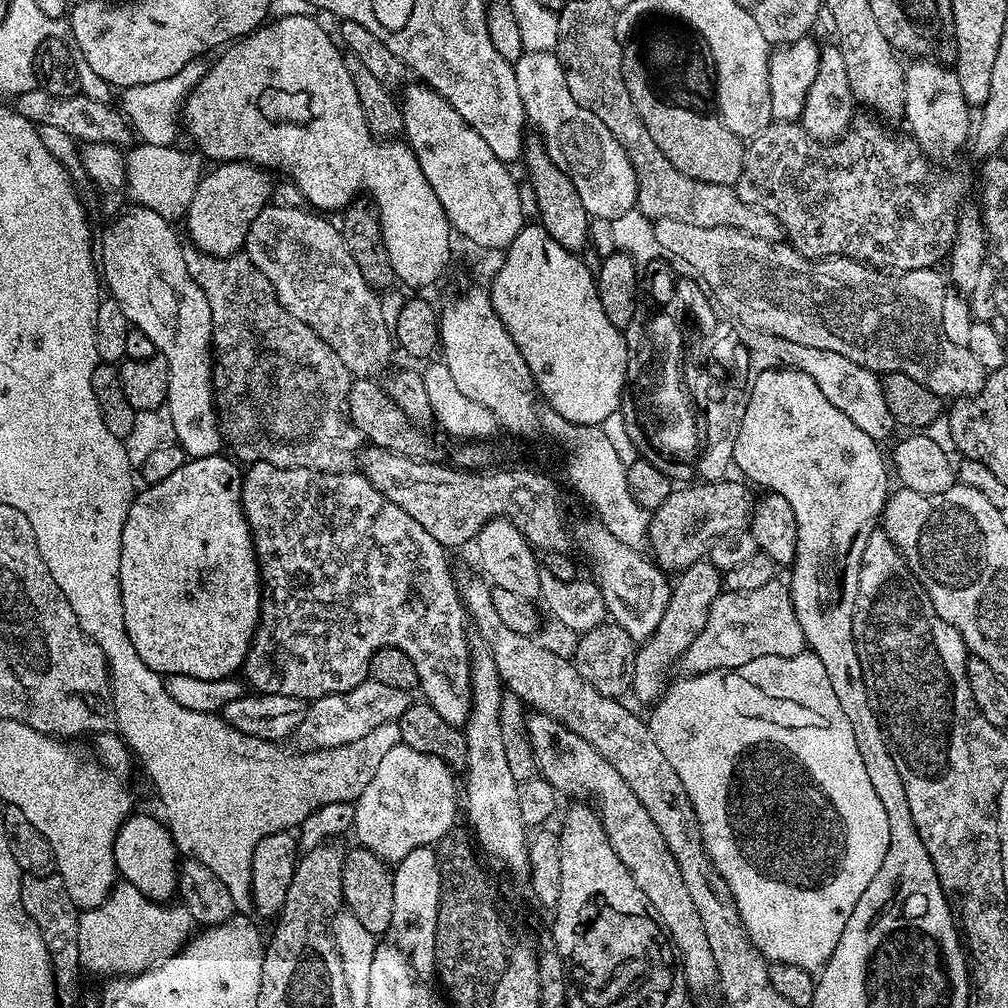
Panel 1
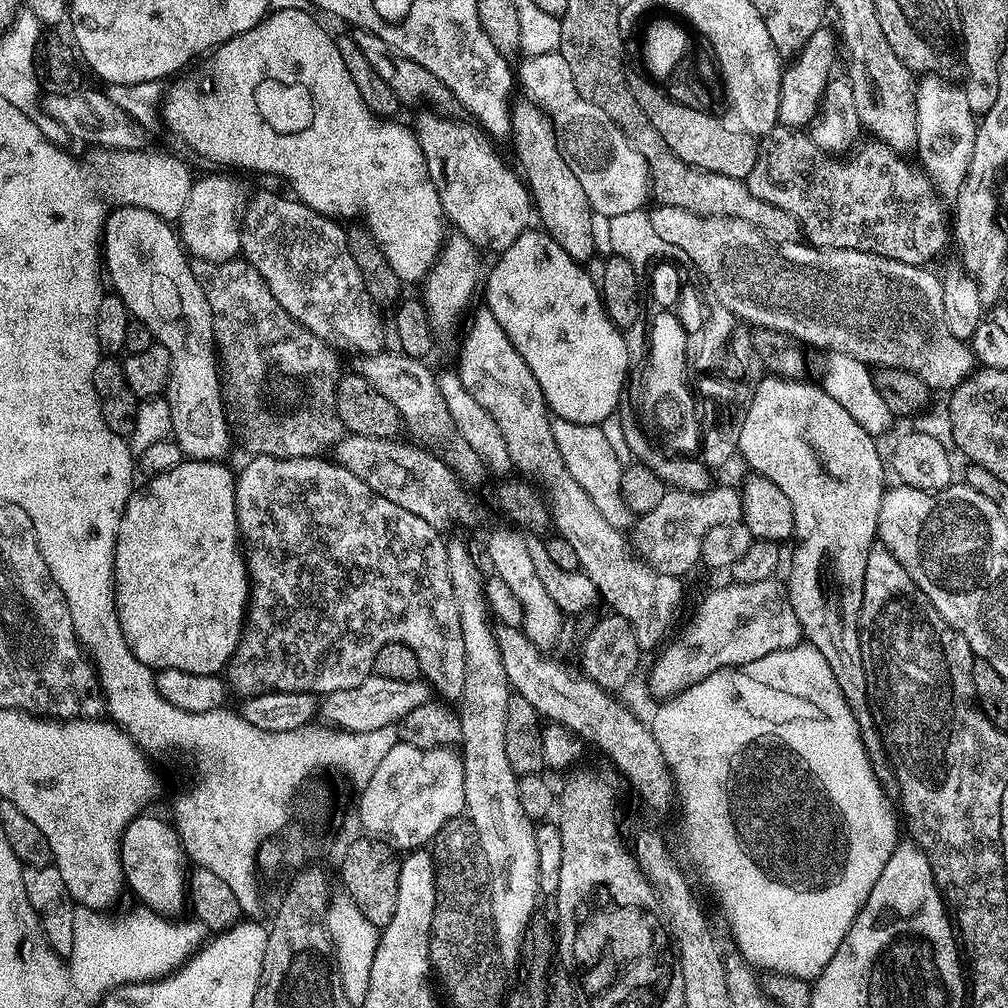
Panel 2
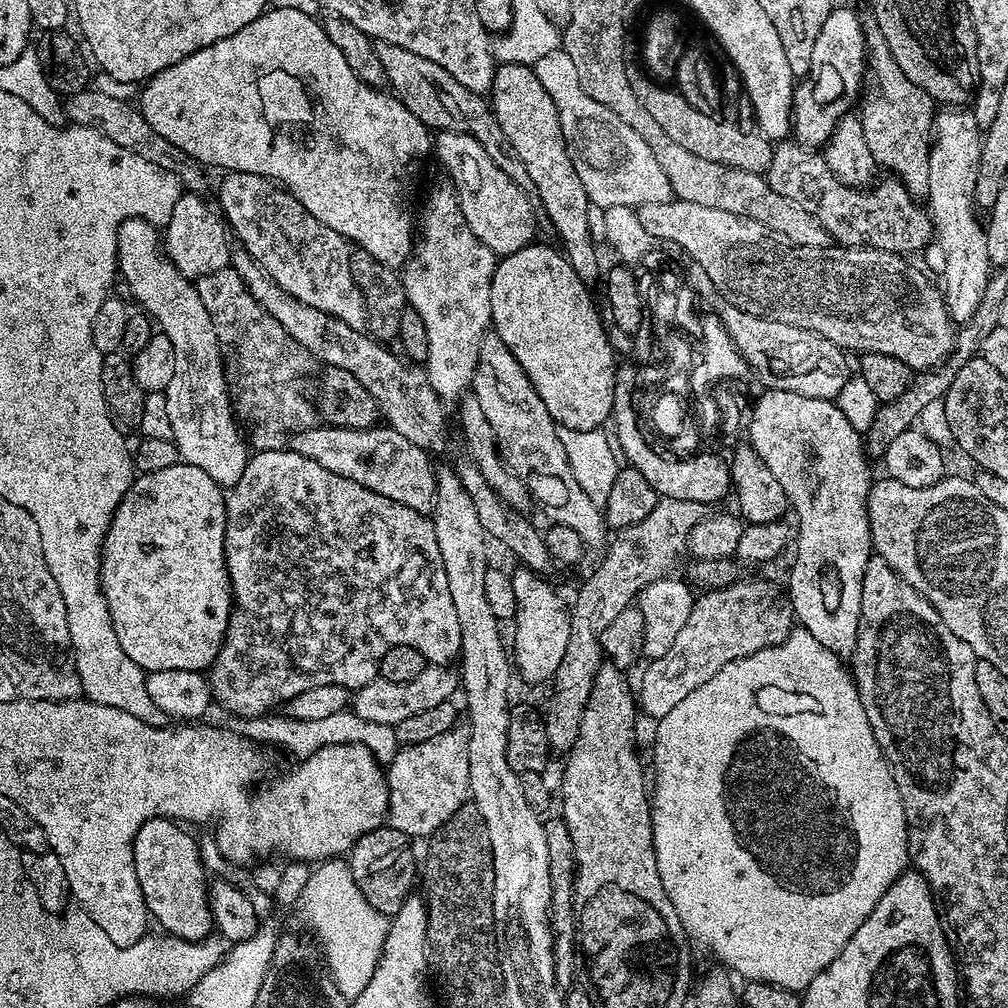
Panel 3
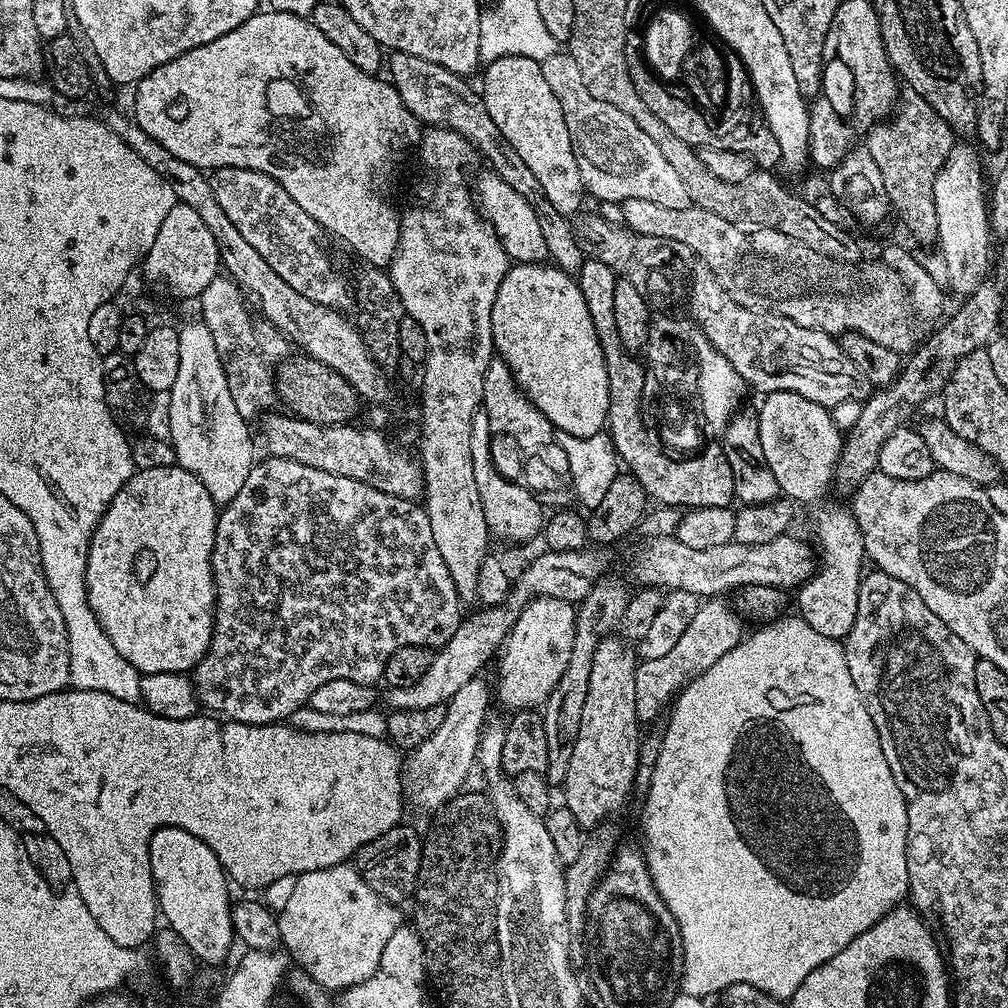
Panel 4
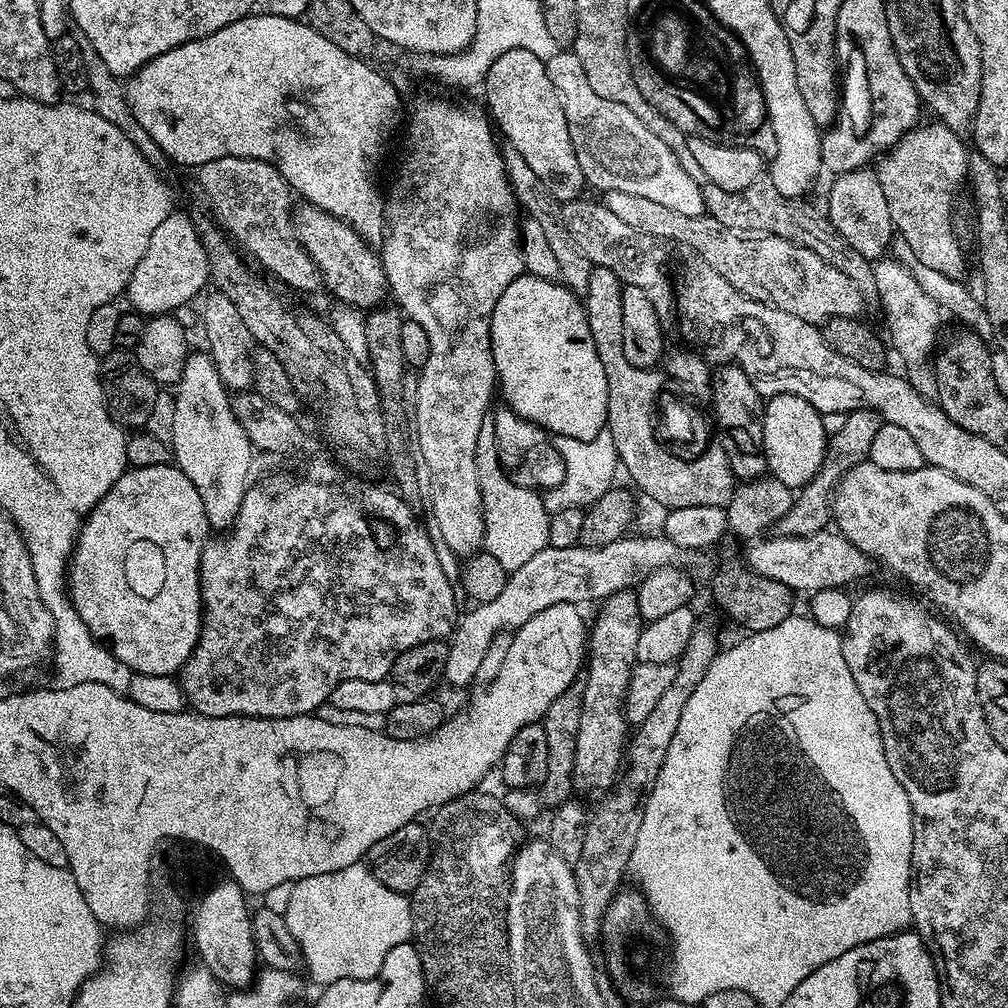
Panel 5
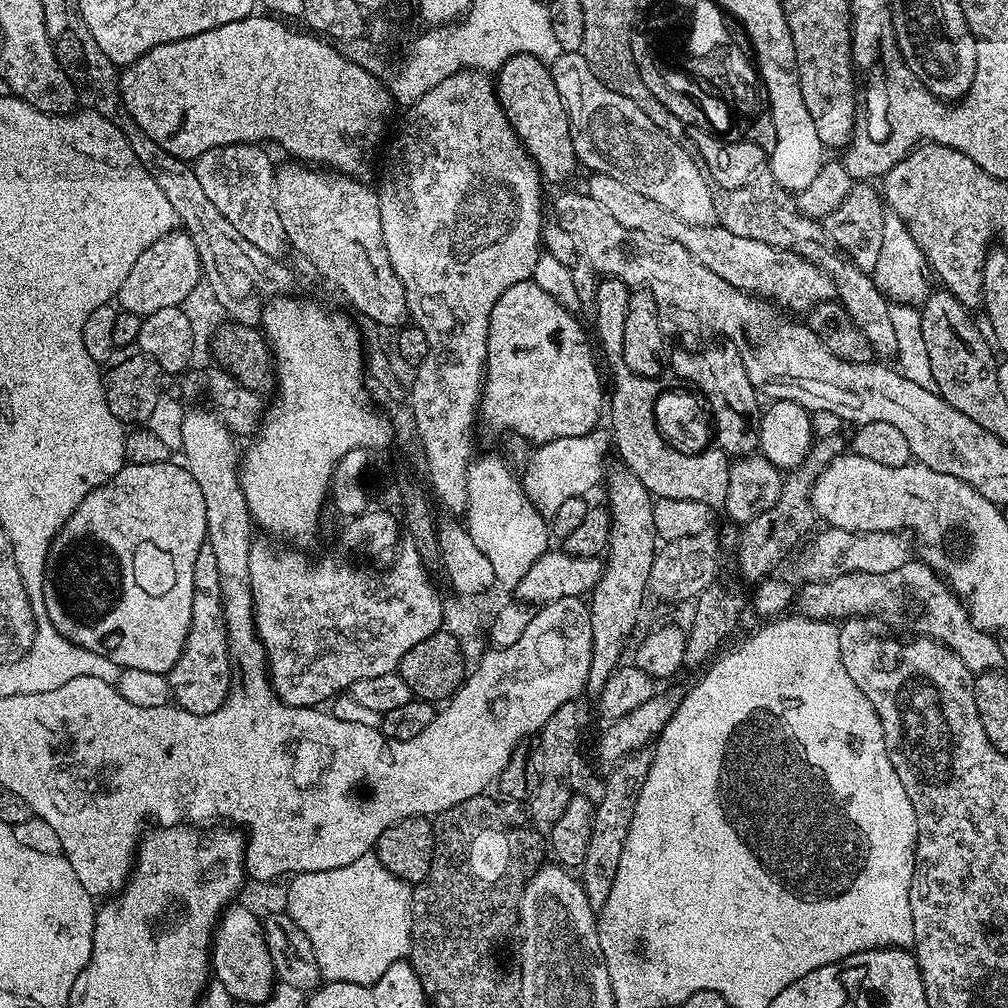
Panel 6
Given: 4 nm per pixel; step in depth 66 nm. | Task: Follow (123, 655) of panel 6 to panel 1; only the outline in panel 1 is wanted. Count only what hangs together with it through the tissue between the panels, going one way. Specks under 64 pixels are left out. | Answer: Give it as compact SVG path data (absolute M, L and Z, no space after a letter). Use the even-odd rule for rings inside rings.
M224 454L215 456L198 456L195 458L185 459L182 466L178 466L178 470L174 470L174 474L170 474L170 478L162 478L162 482L157 484L149 484L143 490L137 491L132 498L132 505L126 514L126 522L122 526L122 550L120 551L120 593L122 594L122 614L126 622L126 634L130 634L130 642L134 642L134 650L138 650L138 658L142 658L142 662L146 662L146 666L150 666L150 670L159 672L161 676L167 678L174 674L190 674L190 678L206 678L207 680L227 680L235 677L237 673L244 667L244 659L248 653L248 647L252 645L252 635L256 632L256 625L260 622L260 567L256 561L256 551L252 549L252 535L248 529L248 523L244 517L244 508L240 505L242 502L242 486L244 478L242 468L235 459L227 460Z

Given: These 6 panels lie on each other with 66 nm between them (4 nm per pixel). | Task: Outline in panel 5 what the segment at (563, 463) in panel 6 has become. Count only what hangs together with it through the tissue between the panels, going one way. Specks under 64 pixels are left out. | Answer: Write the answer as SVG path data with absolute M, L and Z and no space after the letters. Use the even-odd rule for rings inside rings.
M602 431L589 440L579 440L578 438L566 438L557 436L554 440L558 454L564 463L564 480L556 488L547 489L543 493L544 504L549 513L557 512L563 508L583 508L587 509L602 494L606 494L614 486L612 480L618 472L618 457L614 438L610 438L608 431Z

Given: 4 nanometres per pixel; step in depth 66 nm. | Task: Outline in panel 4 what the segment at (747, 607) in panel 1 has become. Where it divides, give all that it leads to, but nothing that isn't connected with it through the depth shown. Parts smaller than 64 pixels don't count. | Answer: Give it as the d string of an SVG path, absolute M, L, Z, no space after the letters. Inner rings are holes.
M705 599L694 614L694 622L686 626L682 638L678 638L678 642L670 649L670 654L666 654L666 658L640 660L637 663L634 678L637 720L647 722L654 719L684 691L685 684L695 680L700 673L710 670L710 666L714 666L714 662L722 658L722 654L734 650L734 646L738 646L746 635L744 625L746 624L740 613L727 599Z

